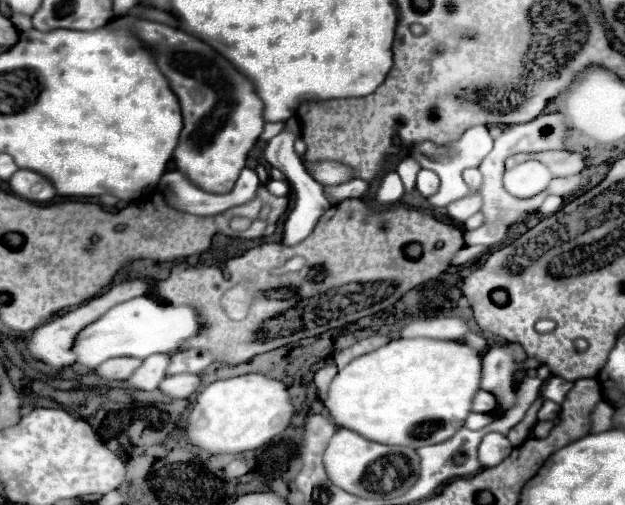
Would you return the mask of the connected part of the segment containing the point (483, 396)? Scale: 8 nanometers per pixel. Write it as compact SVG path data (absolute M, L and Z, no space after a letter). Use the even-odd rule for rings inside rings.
M480 390L480 392L476 394L474 406L472 406L474 412L484 412L484 414L488 414L488 412L494 412L496 408L498 408L498 402L496 402L496 398L494 398L490 392Z

